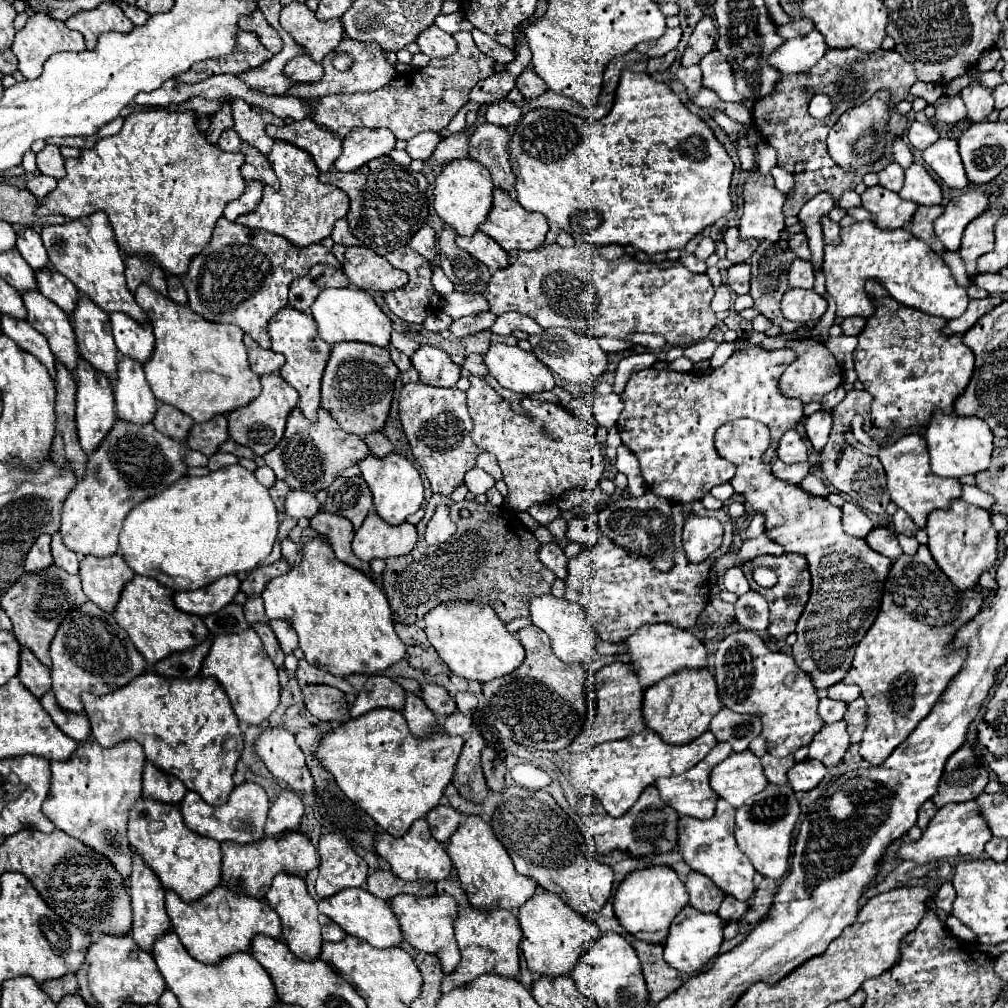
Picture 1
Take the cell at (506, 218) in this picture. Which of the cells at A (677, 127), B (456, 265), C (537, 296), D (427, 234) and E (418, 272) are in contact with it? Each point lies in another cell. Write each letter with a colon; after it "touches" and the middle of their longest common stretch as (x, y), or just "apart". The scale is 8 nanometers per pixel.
A: touches (530, 210)
B: apart
C: touches (530, 249)
D: apart
E: apart

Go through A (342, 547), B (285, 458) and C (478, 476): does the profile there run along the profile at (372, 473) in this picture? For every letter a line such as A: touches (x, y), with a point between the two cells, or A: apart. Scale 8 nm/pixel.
A: apart
B: touches (359, 461)
C: apart

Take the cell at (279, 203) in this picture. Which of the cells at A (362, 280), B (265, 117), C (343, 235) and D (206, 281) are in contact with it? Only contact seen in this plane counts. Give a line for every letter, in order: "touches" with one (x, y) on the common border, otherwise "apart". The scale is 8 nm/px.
A: apart
B: touches (271, 147)
C: touches (334, 224)
D: touches (276, 234)

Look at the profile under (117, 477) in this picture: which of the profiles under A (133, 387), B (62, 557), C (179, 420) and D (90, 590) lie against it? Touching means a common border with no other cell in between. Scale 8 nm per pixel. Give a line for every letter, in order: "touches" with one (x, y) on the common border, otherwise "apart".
A: touches (133, 421)
B: touches (66, 545)
C: touches (165, 435)
D: touches (99, 556)

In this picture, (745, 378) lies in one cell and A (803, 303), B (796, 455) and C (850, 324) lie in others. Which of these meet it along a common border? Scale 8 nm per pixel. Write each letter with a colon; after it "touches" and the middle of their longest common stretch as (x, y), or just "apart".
A: apart
B: touches (779, 439)
C: apart

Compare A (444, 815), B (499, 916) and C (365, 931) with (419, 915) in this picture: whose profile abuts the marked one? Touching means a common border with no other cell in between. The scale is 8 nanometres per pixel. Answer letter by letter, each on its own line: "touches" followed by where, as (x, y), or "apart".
A: apart
B: touches (456, 943)
C: touches (396, 919)

